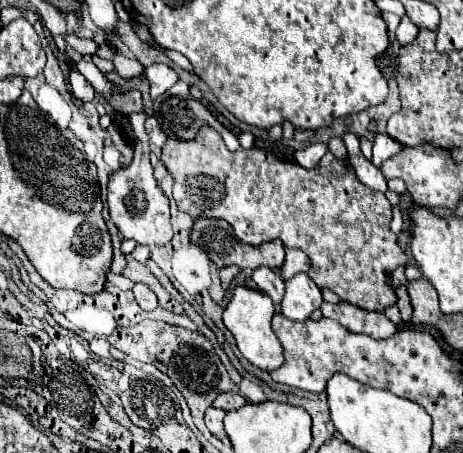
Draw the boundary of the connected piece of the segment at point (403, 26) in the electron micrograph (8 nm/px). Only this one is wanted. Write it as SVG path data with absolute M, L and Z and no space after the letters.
M401 17L401 23L399 23L395 35L397 35L397 41L399 41L401 45L409 45L409 43L417 37L417 31L419 31L417 25L413 25L407 17Z

